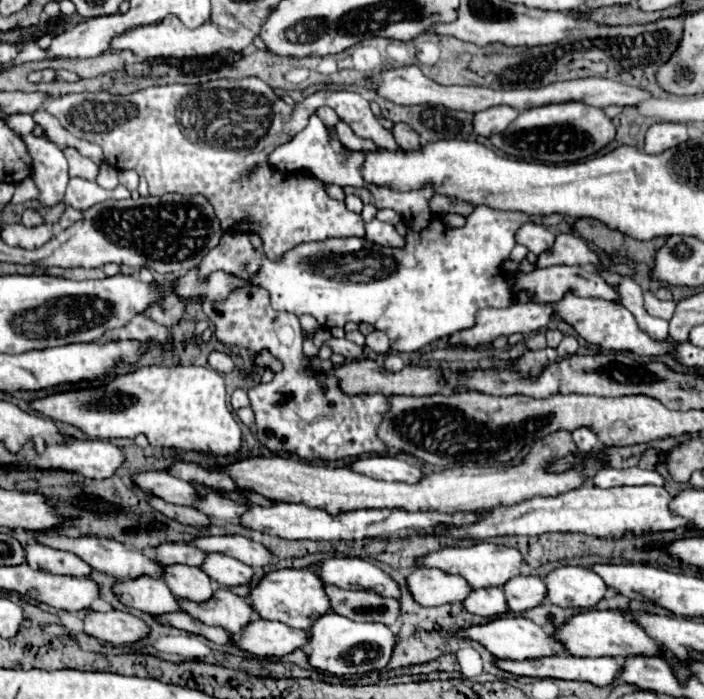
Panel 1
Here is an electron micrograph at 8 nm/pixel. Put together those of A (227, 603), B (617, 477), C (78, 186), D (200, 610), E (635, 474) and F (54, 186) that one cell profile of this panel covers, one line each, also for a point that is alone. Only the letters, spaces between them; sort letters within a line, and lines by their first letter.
A D
B E
C
F

